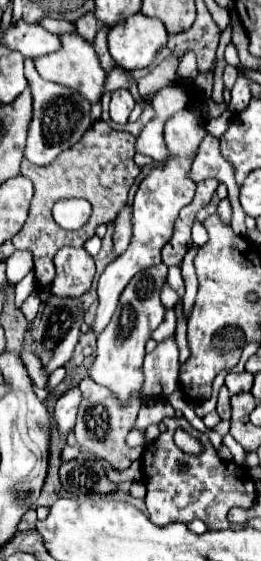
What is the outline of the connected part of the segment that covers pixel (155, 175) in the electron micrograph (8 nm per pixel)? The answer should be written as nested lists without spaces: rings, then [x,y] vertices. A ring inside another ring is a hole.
[[[183,109],[167,119],[165,123],[165,143],[167,149],[171,151],[171,159],[163,165],[153,169],[139,185],[133,201],[133,239],[131,245],[127,247],[125,253],[121,253],[101,275],[99,279],[99,307],[95,315],[95,325],[93,333],[99,335],[101,329],[105,329],[105,323],[109,323],[113,311],[117,309],[117,299],[125,285],[143,269],[159,265],[161,263],[161,249],[165,243],[171,241],[173,237],[173,223],[179,215],[179,211],[193,201],[195,193],[195,183],[189,179],[189,167],[193,161],[193,151],[199,147],[201,139],[207,135],[205,131],[205,121],[197,121],[195,115],[191,115],[189,109]]]

